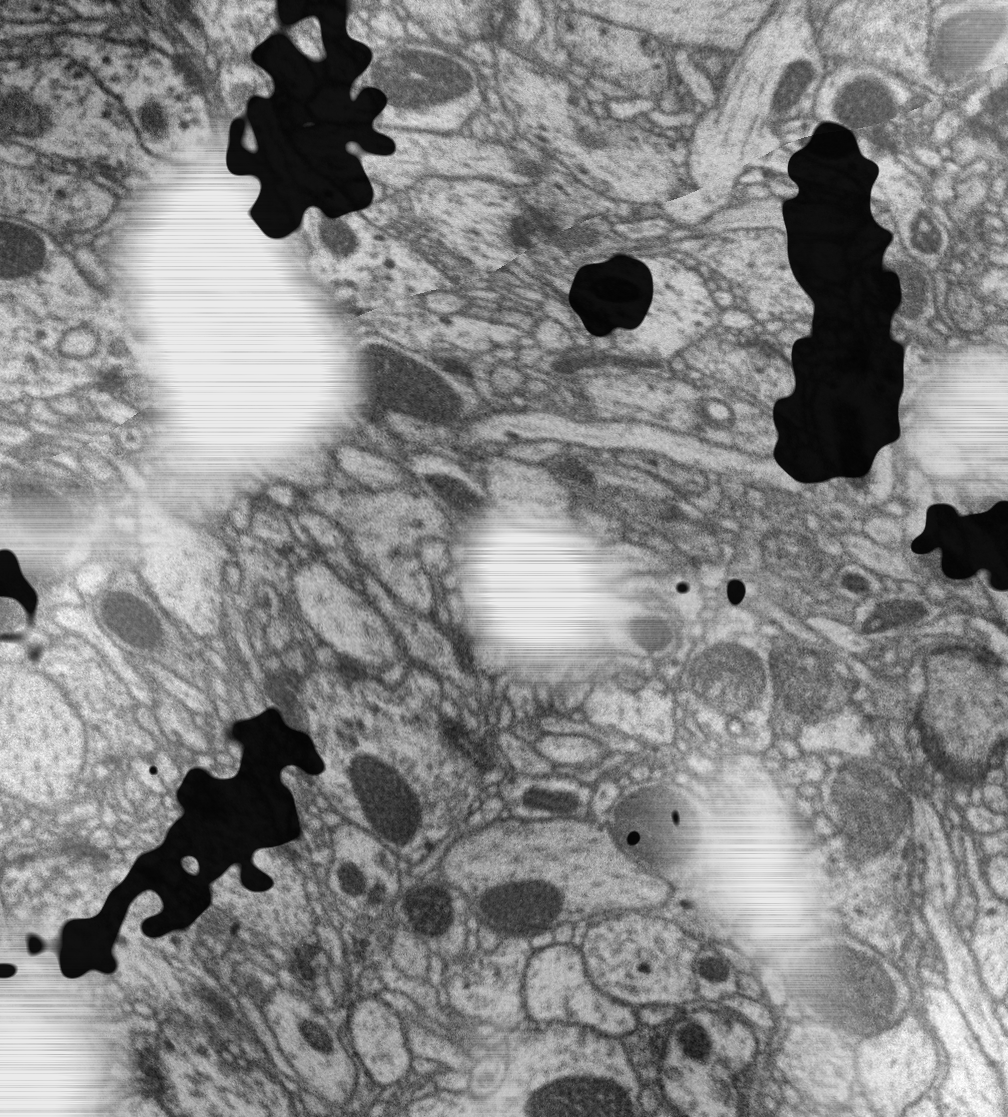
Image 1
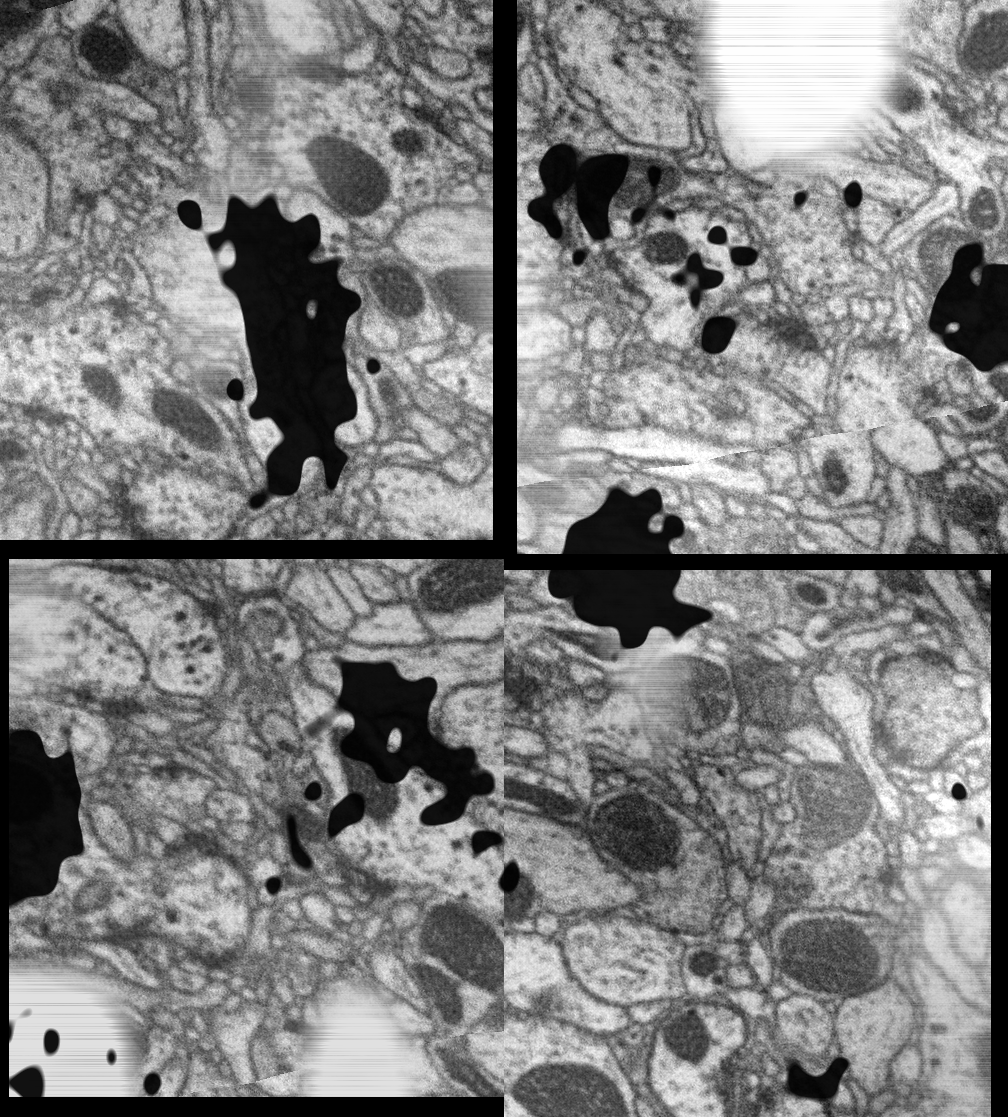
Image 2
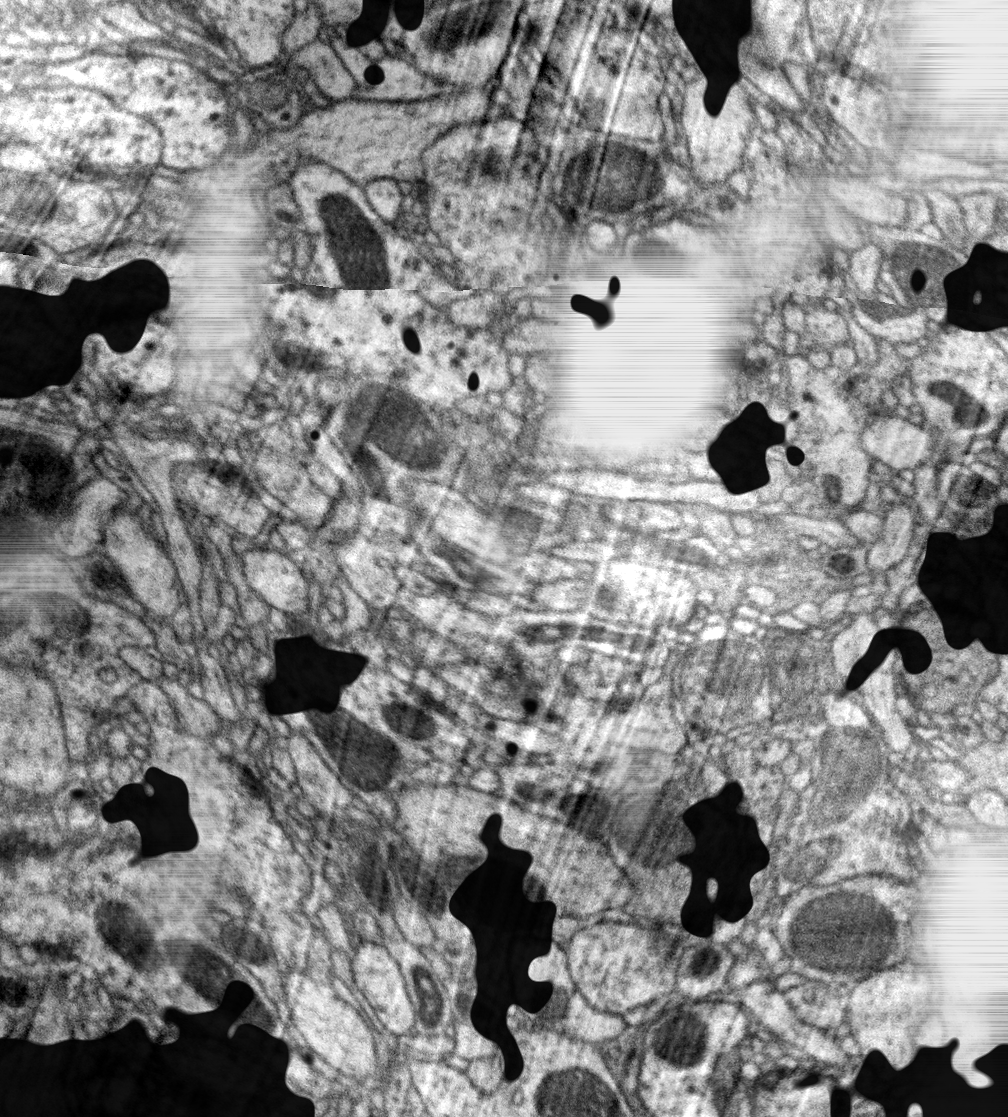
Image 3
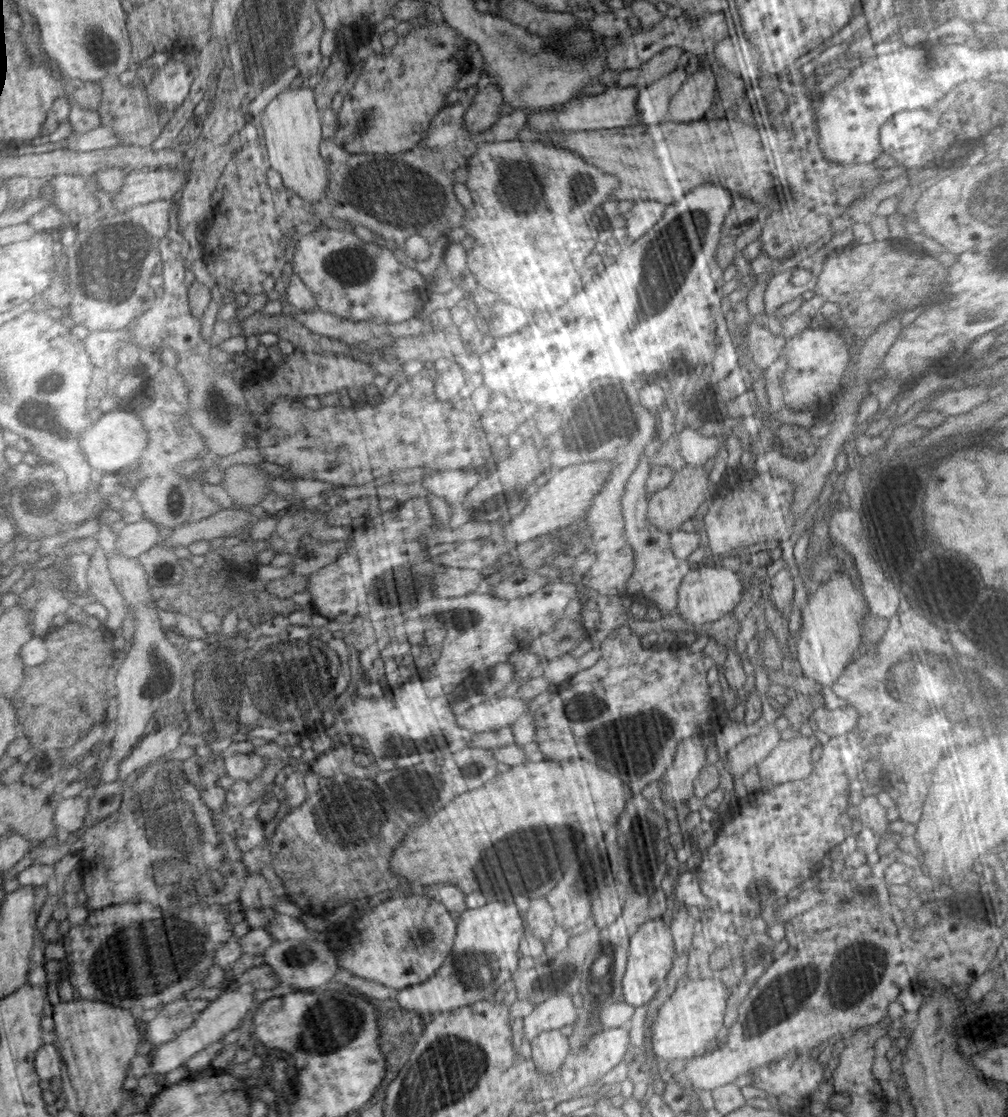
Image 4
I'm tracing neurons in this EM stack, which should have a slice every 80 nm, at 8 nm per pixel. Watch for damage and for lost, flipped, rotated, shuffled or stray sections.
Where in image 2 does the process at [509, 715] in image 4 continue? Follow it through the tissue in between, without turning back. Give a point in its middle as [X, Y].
[526, 743]

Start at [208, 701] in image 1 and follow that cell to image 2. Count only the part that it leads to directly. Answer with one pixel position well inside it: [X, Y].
[58, 112]

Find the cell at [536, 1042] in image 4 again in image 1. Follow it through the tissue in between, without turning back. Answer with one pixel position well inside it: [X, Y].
[487, 1075]

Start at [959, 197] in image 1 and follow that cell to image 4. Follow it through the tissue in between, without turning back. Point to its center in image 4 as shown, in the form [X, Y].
[71, 193]

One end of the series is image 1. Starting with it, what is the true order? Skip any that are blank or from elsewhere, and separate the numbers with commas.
1, 2, 3, 4

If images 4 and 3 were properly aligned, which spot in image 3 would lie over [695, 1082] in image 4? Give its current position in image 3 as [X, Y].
[333, 1098]

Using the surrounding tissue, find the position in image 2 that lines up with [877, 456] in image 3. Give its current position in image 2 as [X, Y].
[879, 457]

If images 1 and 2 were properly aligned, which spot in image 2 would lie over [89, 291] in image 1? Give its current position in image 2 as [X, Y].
[103, 838]

